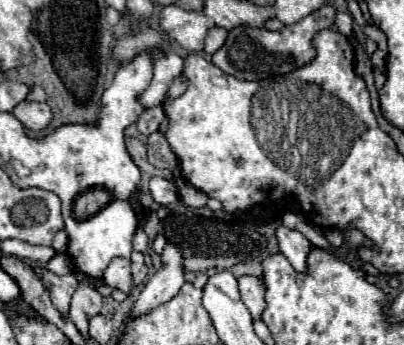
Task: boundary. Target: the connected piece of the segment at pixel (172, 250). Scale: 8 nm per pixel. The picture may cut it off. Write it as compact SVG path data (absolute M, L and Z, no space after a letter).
M166 243L162 251L162 267L148 279L144 289L136 295L130 313L138 317L152 311L160 303L170 301L180 291L182 285L184 285L182 249L174 243Z

